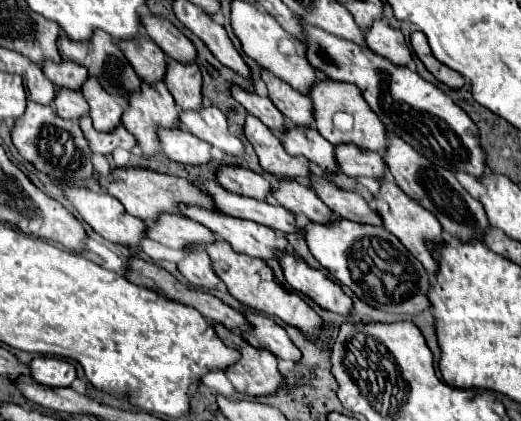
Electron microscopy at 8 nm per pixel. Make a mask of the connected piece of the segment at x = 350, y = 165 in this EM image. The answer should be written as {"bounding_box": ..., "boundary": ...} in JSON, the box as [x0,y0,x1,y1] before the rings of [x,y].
{"bounding_box":[334,143,384,179],"boundary":[[[340,143],[334,149],[334,159],[340,171],[348,177],[372,177],[380,179],[384,175],[384,159],[376,151],[362,151],[354,143]]]}

